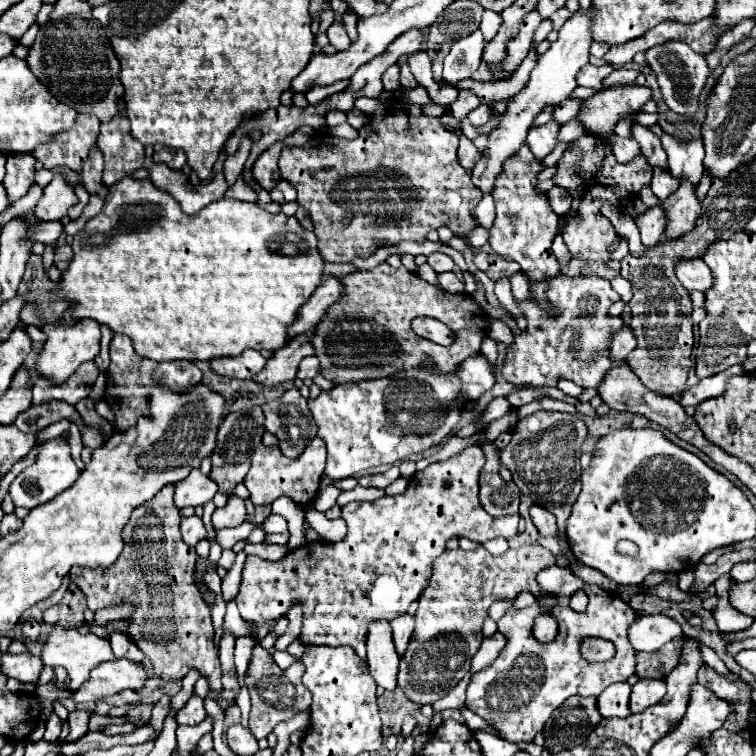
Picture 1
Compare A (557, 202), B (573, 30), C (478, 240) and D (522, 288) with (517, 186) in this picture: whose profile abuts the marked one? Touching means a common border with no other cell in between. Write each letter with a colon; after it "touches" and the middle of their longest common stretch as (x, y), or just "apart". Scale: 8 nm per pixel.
A: touches (550, 206)
B: touches (502, 166)
C: touches (487, 238)
D: touches (527, 279)

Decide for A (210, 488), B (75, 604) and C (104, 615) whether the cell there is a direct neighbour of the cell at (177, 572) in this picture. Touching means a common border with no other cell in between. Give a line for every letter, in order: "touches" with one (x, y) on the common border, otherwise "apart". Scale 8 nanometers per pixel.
A: touches (173, 498)
B: touches (81, 591)
C: touches (118, 605)

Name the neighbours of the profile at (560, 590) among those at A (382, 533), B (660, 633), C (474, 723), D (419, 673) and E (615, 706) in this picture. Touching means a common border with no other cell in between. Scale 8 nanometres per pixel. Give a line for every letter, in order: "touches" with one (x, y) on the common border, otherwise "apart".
A: apart
B: touches (627, 636)
C: touches (482, 718)
D: touches (541, 571)
E: touches (608, 686)

